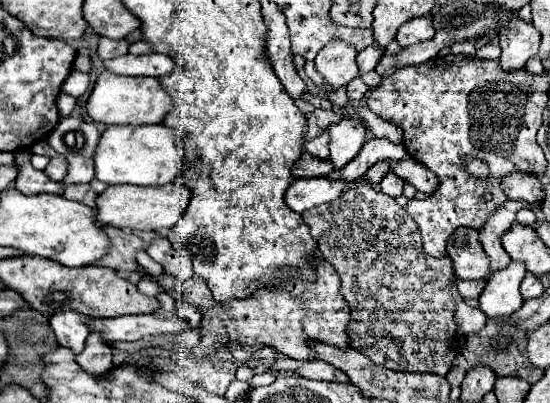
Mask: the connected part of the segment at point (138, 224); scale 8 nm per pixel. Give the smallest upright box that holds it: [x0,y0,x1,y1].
[97,184,191,232]

